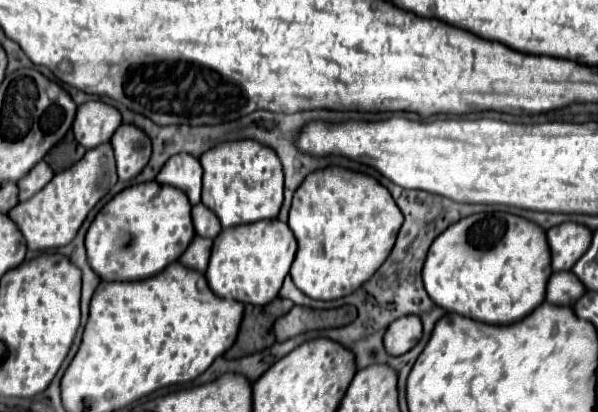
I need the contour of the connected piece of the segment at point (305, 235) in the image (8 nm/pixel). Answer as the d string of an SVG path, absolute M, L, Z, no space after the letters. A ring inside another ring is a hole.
M326 168L312 172L294 192L288 226L298 240L296 260L290 268L290 276L296 288L312 300L330 302L350 296L376 274L394 246L398 228L402 226L402 212L398 212L390 192L386 192L386 188L374 178L344 168Z

